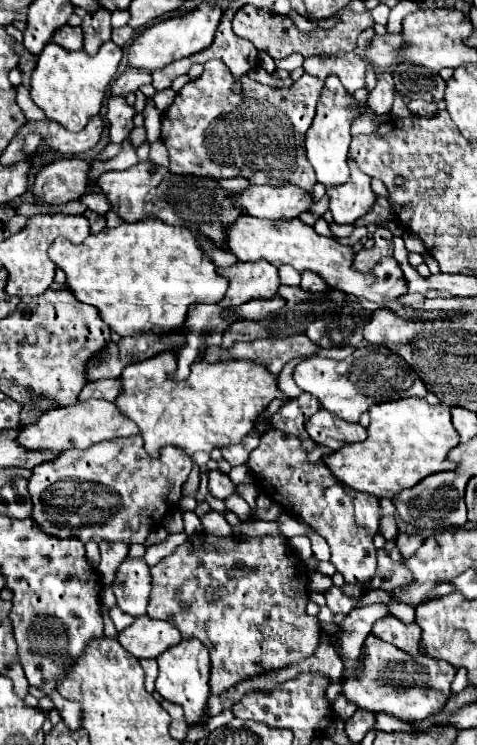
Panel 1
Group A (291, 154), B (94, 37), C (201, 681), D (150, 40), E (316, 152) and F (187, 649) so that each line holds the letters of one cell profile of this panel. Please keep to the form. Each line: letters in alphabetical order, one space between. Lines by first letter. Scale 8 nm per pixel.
A
B
C F
D
E

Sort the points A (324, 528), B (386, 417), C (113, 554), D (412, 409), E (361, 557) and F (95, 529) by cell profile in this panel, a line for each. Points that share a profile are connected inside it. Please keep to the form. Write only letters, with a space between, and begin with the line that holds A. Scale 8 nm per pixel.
A E
B D
C
F

